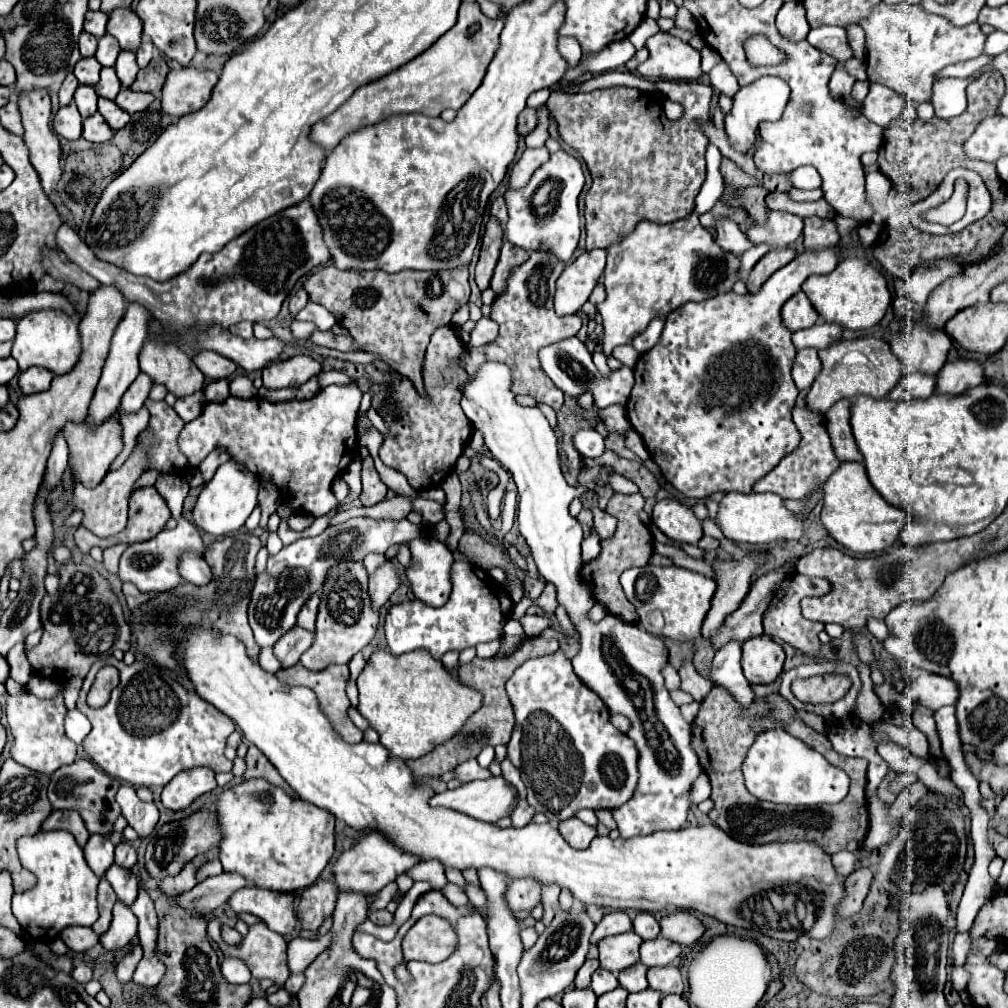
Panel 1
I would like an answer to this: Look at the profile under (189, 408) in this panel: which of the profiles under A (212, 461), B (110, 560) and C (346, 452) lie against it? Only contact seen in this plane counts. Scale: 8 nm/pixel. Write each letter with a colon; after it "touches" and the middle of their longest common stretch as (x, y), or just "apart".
A: apart
B: apart
C: touches (198, 416)

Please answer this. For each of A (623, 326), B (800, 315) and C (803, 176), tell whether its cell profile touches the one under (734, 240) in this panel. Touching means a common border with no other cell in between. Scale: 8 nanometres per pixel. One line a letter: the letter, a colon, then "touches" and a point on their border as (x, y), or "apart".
A: touches (718, 244)
B: apart
C: apart

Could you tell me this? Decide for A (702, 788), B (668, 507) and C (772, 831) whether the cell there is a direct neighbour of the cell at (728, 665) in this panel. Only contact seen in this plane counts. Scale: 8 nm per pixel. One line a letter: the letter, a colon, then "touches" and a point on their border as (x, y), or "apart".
A: apart
B: apart
C: touches (731, 694)

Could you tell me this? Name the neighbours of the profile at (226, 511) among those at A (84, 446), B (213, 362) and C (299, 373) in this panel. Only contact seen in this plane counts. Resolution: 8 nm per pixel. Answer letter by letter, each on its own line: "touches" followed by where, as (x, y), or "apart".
A: apart
B: apart
C: apart

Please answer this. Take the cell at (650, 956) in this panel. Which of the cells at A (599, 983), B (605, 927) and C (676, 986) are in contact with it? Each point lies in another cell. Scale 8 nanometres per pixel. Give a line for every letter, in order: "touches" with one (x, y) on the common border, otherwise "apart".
A: apart
B: apart
C: touches (657, 965)

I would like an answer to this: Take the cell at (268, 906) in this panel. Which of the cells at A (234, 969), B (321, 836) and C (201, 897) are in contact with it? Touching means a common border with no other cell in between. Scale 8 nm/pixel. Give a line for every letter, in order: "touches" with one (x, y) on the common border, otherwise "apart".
A: apart
B: touches (275, 889)
C: touches (236, 891)

